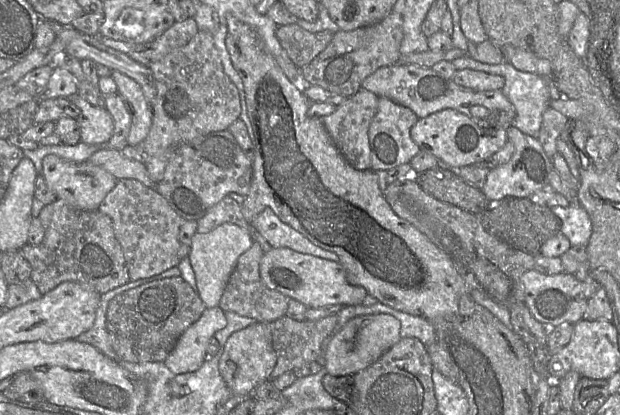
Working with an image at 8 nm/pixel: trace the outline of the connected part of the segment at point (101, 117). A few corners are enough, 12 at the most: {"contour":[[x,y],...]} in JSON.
{"contour":[[78,94],[68,98],[81,111],[81,141],[105,145],[114,121],[104,107]]}

